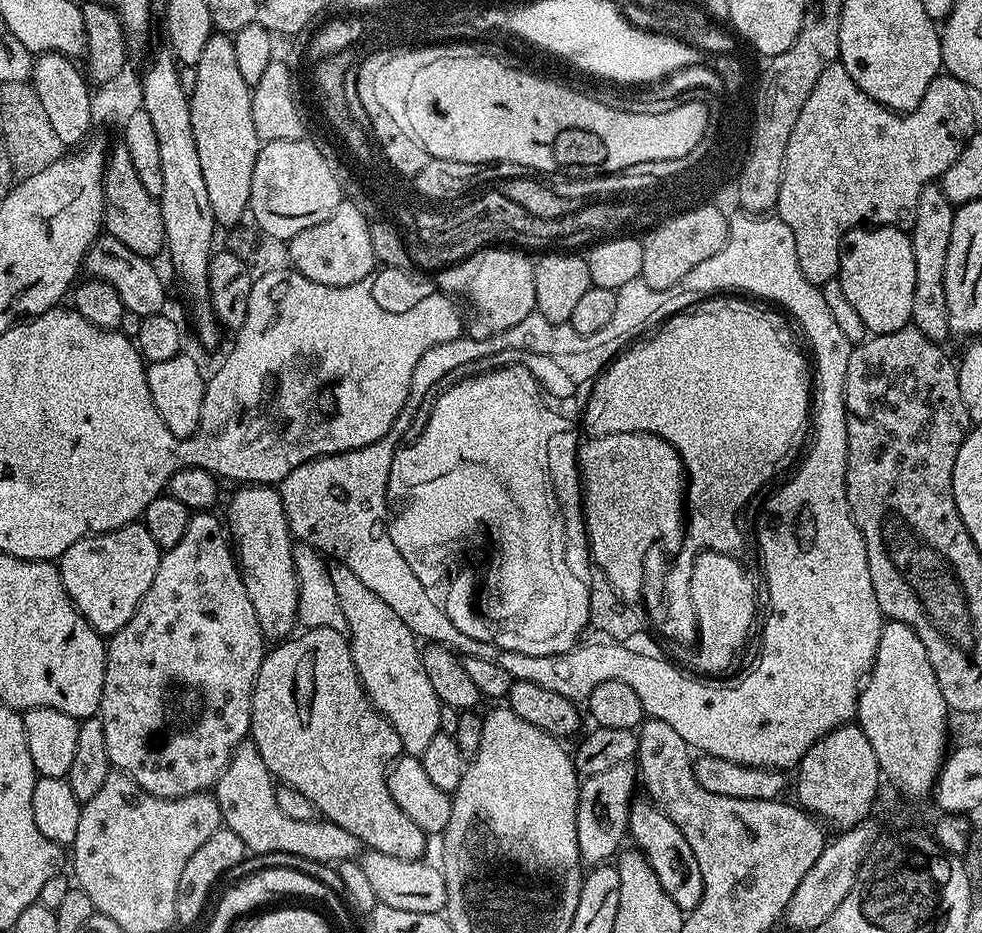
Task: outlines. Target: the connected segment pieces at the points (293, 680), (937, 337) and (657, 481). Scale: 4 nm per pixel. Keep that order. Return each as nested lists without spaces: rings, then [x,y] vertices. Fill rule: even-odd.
[[[310,628],[301,631],[301,633],[301,636],[296,634],[283,642],[277,643],[273,647],[276,649],[273,652],[271,649],[265,655],[262,666],[256,675],[254,690],[252,691],[250,739],[255,744],[258,754],[262,754],[262,762],[266,762],[268,771],[272,773],[277,781],[283,782],[287,787],[298,790],[302,794],[306,794],[306,798],[310,798],[310,802],[314,802],[317,813],[323,819],[342,826],[342,830],[350,830],[350,834],[354,834],[354,838],[358,838],[364,843],[365,849],[381,852],[382,854],[390,854],[394,858],[402,858],[403,860],[421,859],[425,855],[424,840],[426,840],[426,834],[422,830],[418,830],[418,826],[414,826],[413,820],[406,818],[406,814],[402,814],[402,810],[398,810],[398,802],[394,802],[394,798],[390,798],[390,790],[388,789],[389,767],[402,752],[400,739],[394,730],[394,726],[390,726],[387,718],[381,716],[377,712],[376,707],[368,701],[368,693],[364,691],[364,687],[361,686],[360,679],[356,673],[352,648],[348,644],[347,635],[329,628]]]
[[[939,183],[927,184],[922,194],[918,194],[916,221],[910,229],[914,250],[914,306],[910,324],[938,345],[952,336],[950,314],[946,310],[946,249],[950,247],[950,226],[954,226],[955,213]]]
[[[623,432],[622,434],[606,434],[605,436],[594,436],[585,439],[585,444],[578,449],[578,467],[580,483],[583,491],[583,511],[584,524],[588,532],[588,548],[591,552],[590,560],[595,567],[606,574],[610,586],[614,586],[616,593],[625,600],[627,604],[639,605],[640,595],[644,592],[644,563],[648,560],[648,551],[659,542],[662,547],[675,550],[684,541],[684,529],[686,527],[686,473],[684,464],[680,461],[678,450],[670,446],[660,436],[655,436],[649,432]]]

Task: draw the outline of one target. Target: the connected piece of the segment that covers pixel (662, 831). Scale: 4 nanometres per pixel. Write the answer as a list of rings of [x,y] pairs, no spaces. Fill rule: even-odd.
[[[637,799],[633,803],[628,815],[628,831],[630,840],[633,840],[635,847],[643,852],[648,864],[658,874],[658,882],[662,882],[662,888],[674,902],[680,911],[687,914],[702,902],[702,870],[698,870],[698,858],[694,850],[690,850],[690,842],[682,838],[682,830],[670,822],[670,818],[661,808],[649,802],[647,799]]]

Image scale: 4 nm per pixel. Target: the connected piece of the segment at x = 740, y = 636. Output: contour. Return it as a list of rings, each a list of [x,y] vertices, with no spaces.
[[[703,552],[694,562],[694,574],[690,574],[690,602],[694,602],[696,615],[697,673],[726,671],[728,664],[724,659],[734,659],[752,632],[752,623],[756,620],[756,588],[740,562],[737,557],[721,552]]]

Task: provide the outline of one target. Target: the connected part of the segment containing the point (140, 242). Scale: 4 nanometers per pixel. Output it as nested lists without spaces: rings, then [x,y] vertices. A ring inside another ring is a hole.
[[[122,142],[109,149],[105,157],[104,174],[104,223],[103,231],[109,236],[118,238],[122,246],[134,250],[134,254],[142,254],[149,258],[163,253],[166,248],[162,210],[157,197],[152,196],[146,186],[139,181],[134,162],[130,160],[130,152]]]

